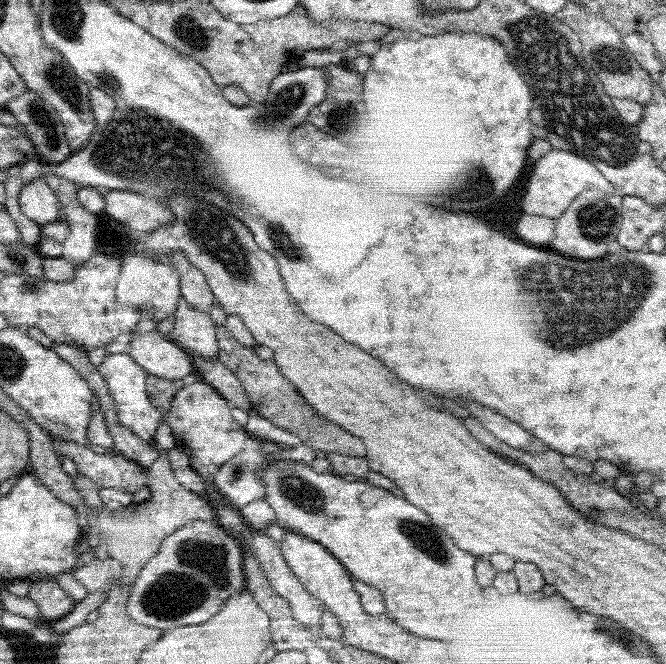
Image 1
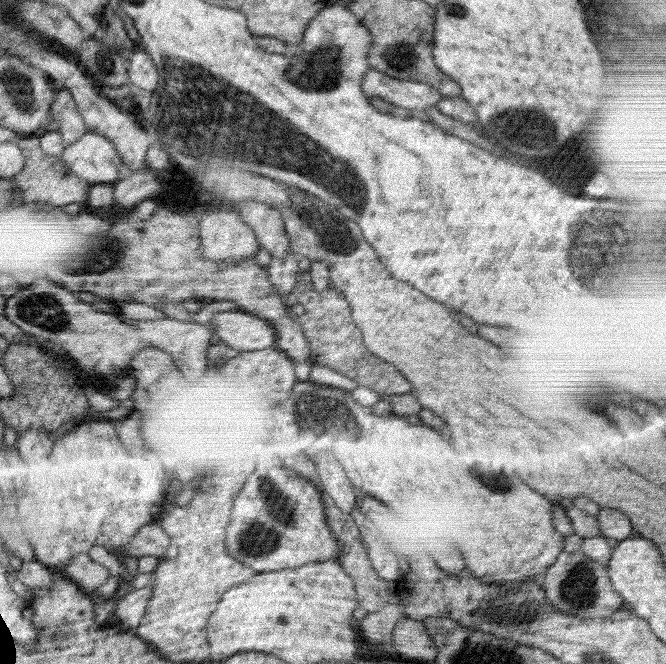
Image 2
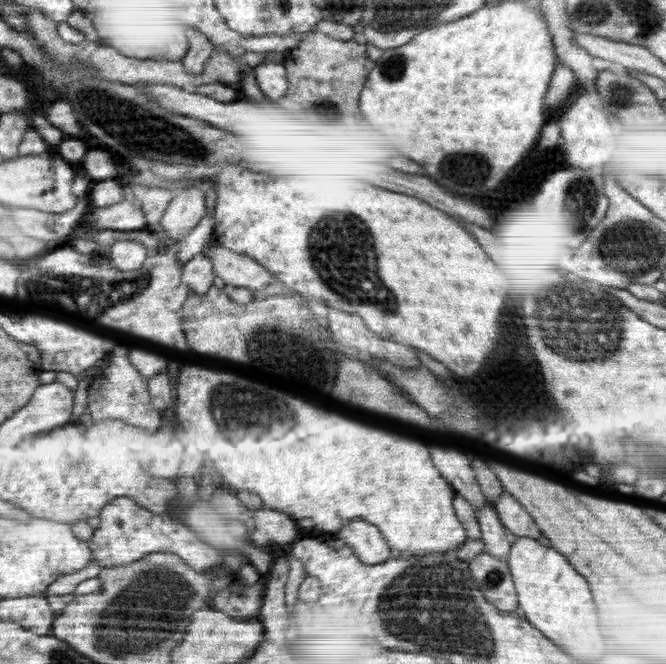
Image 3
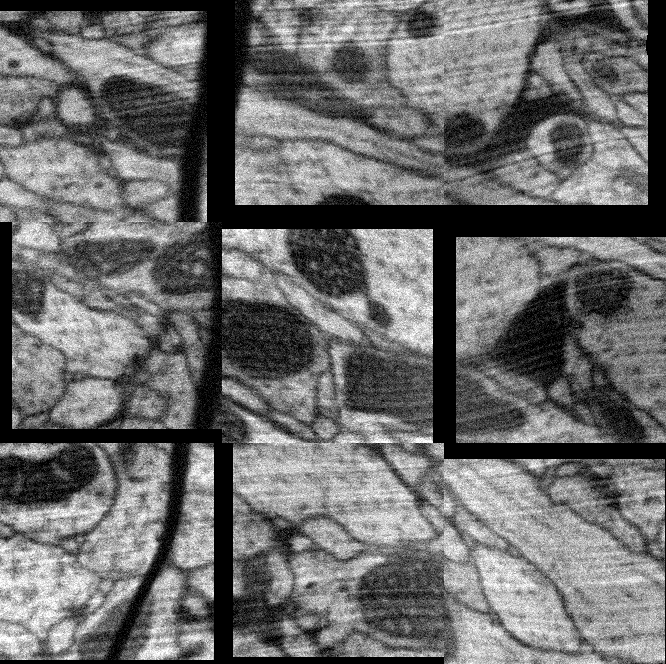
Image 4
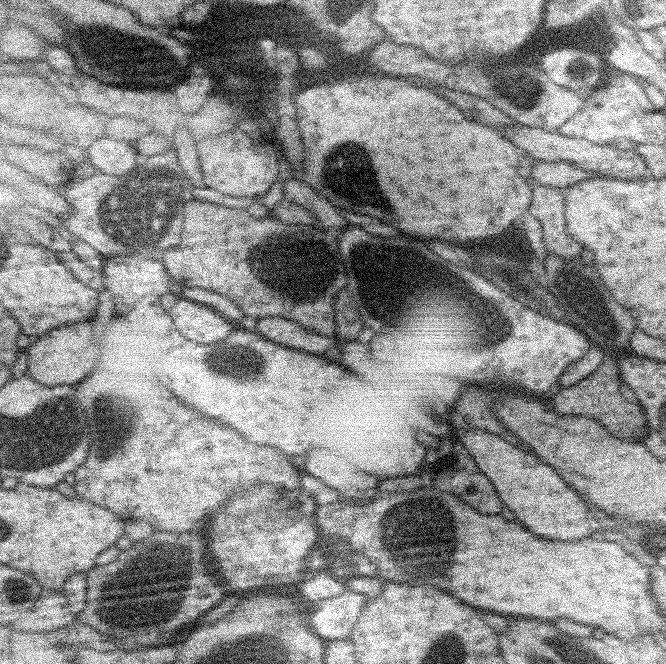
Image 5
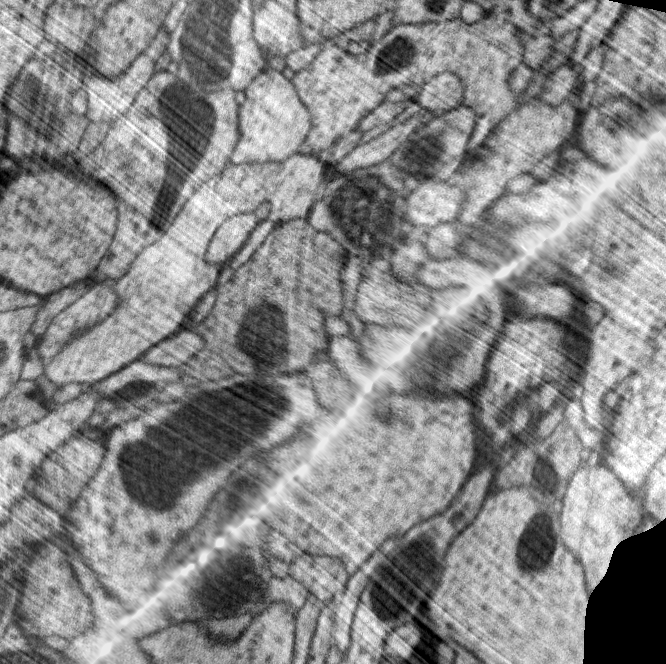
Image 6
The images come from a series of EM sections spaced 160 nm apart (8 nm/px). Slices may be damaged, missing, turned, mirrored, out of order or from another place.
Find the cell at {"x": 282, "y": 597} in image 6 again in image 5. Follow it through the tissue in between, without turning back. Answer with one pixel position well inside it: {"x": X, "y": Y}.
{"x": 549, "y": 207}

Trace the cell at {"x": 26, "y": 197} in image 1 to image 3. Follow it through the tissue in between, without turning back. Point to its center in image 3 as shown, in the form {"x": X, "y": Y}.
{"x": 41, "y": 182}

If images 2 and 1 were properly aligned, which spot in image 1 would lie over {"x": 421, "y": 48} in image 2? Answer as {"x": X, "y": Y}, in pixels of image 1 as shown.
{"x": 359, "y": 106}

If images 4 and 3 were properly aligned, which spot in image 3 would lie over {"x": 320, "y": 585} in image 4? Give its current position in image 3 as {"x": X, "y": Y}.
{"x": 345, "y": 585}

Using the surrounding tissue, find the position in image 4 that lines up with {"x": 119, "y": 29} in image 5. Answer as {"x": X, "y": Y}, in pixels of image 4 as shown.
{"x": 171, "y": 90}

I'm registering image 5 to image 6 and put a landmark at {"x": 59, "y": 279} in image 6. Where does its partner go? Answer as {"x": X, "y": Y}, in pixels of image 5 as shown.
{"x": 298, "y": 501}

